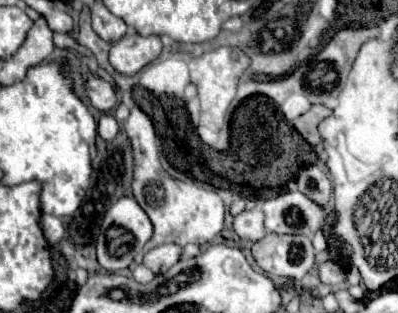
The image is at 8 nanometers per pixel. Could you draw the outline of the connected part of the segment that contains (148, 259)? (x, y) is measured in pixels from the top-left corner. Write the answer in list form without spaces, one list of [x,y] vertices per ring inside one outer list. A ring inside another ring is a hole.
[[[165,244],[159,248],[149,250],[143,256],[143,264],[147,268],[151,268],[155,274],[163,274],[167,272],[167,268],[171,268],[177,260],[181,258],[181,248],[177,244]]]

